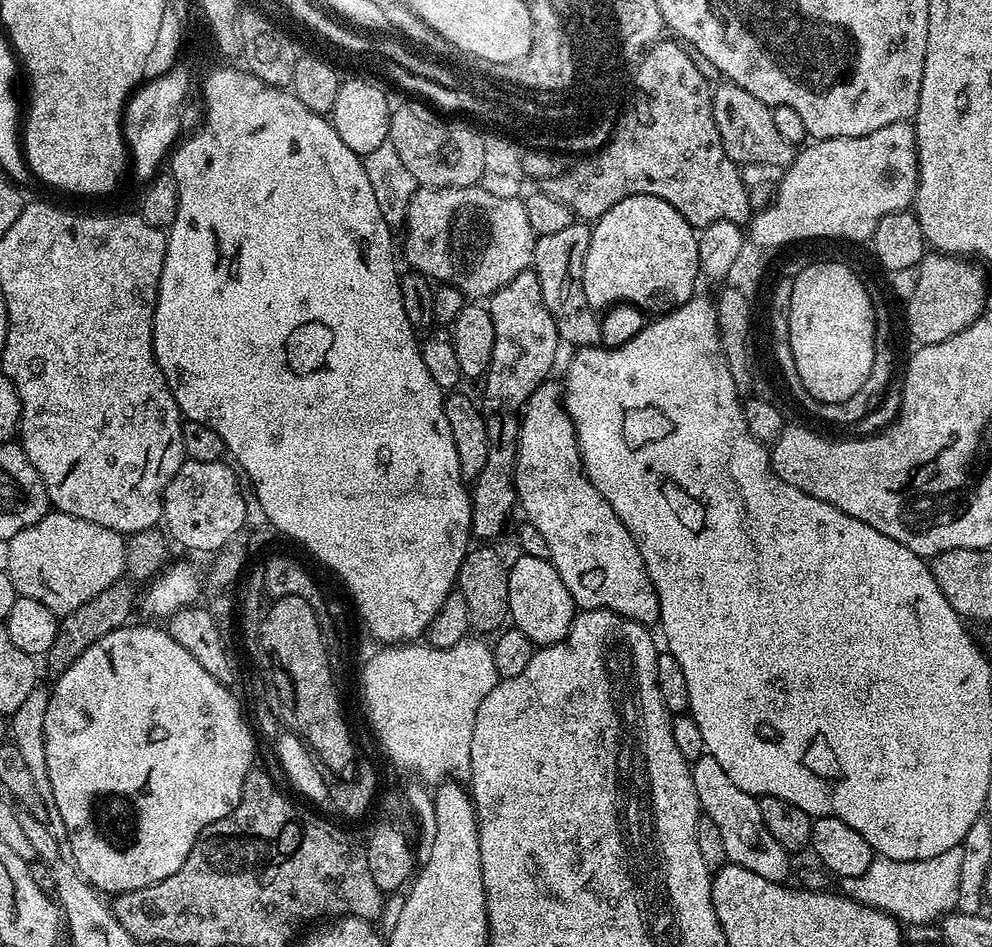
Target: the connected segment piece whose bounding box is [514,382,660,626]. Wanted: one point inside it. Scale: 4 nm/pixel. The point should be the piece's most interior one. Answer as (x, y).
(595, 555)

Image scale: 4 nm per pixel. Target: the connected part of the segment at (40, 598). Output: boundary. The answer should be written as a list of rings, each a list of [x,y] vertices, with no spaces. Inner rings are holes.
[[[49,510],[34,526],[18,530],[8,540],[6,551],[6,567],[17,596],[34,598],[34,602],[50,606],[57,617],[78,610],[78,606],[111,588],[128,567],[128,546],[121,533],[55,510]]]

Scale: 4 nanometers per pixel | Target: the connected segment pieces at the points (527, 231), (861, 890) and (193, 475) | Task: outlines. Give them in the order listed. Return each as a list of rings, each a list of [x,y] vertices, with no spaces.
[[[482,186],[417,187],[402,231],[407,267],[433,282],[452,284],[465,298],[492,296],[510,278],[533,267],[537,234],[526,219],[523,199],[497,198]]]
[[[961,847],[946,850],[946,854],[938,854],[934,858],[910,862],[876,856],[864,873],[843,877],[838,888],[843,895],[885,912],[901,925],[928,924],[931,920],[939,921],[956,908],[961,867]]]
[[[185,459],[180,469],[170,478],[170,482],[164,488],[164,514],[162,517],[163,527],[168,527],[167,535],[177,540],[184,548],[192,552],[219,552],[226,542],[237,539],[240,531],[246,528],[246,506],[240,493],[241,477],[237,469],[228,462],[194,462]]]

